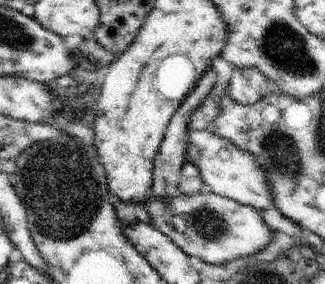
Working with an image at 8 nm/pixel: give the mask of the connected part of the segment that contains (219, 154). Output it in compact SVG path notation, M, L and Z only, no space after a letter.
M210 129L191 130L188 141L185 161L198 168L203 184L210 188L210 192L250 206L256 211L274 207L265 173L250 153L240 151L234 144L213 134Z

